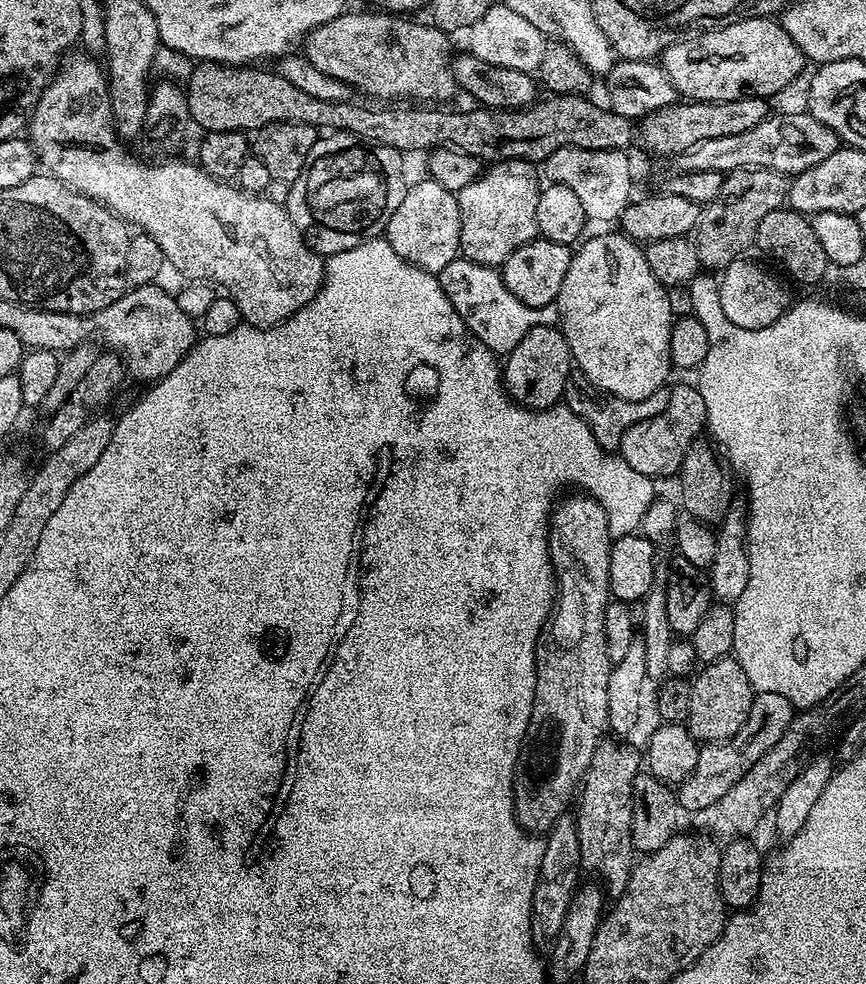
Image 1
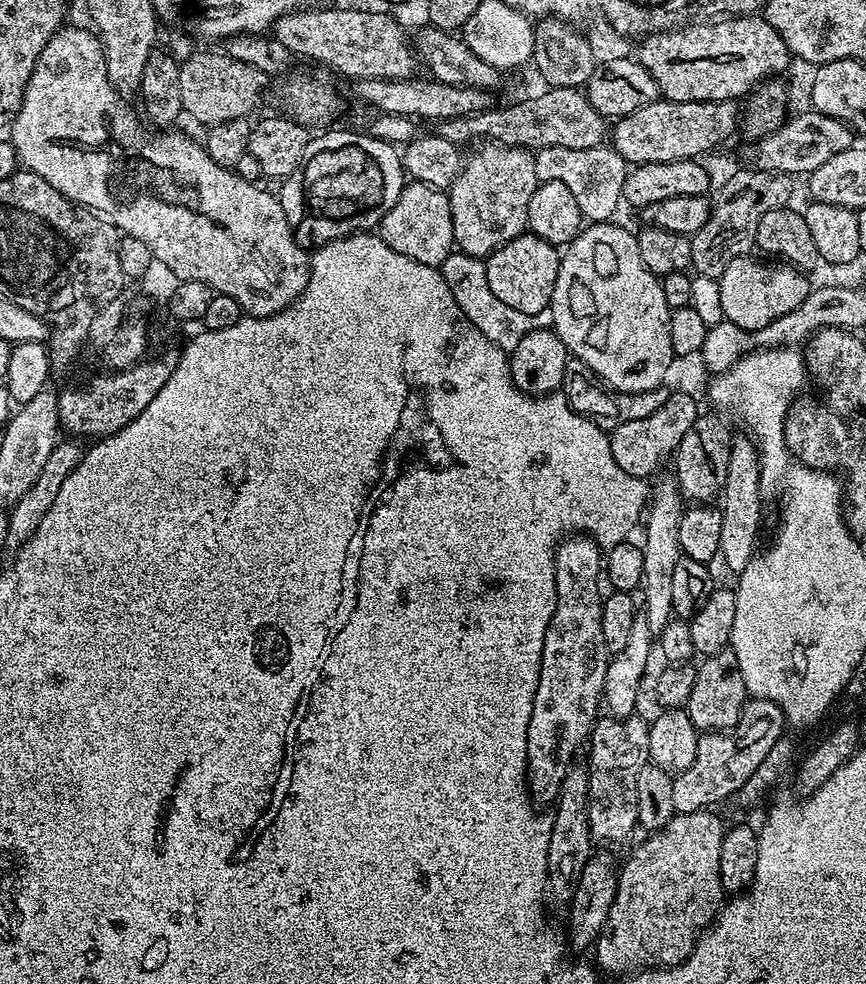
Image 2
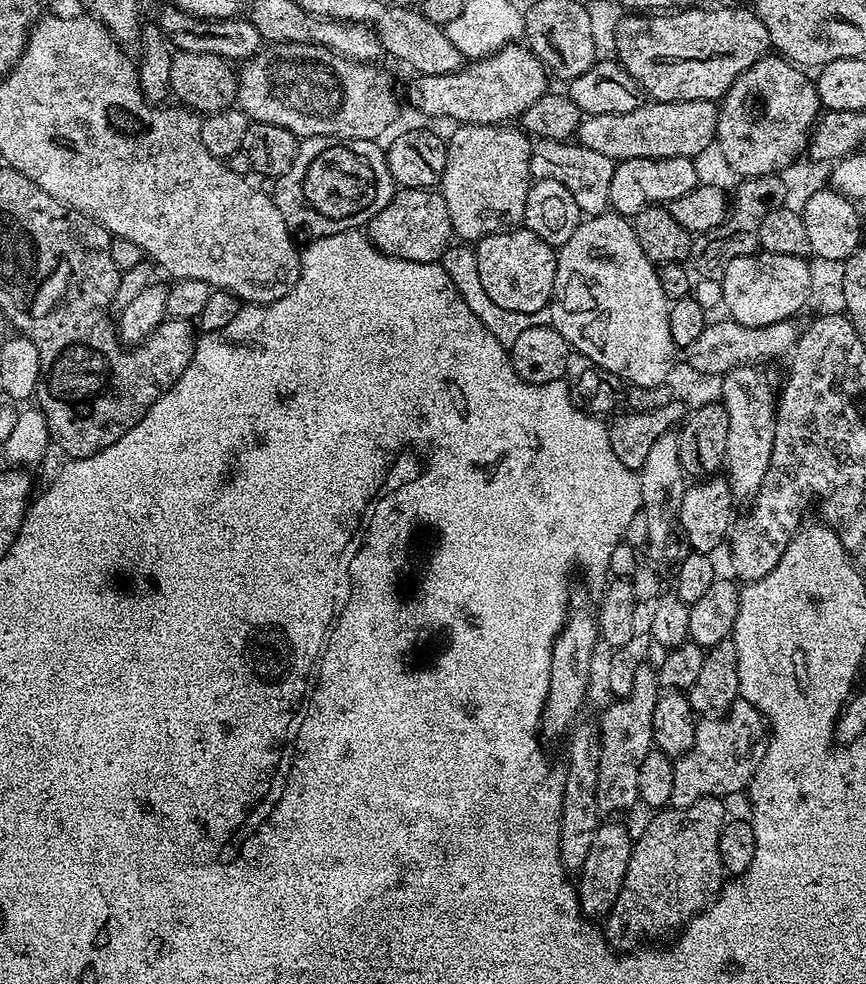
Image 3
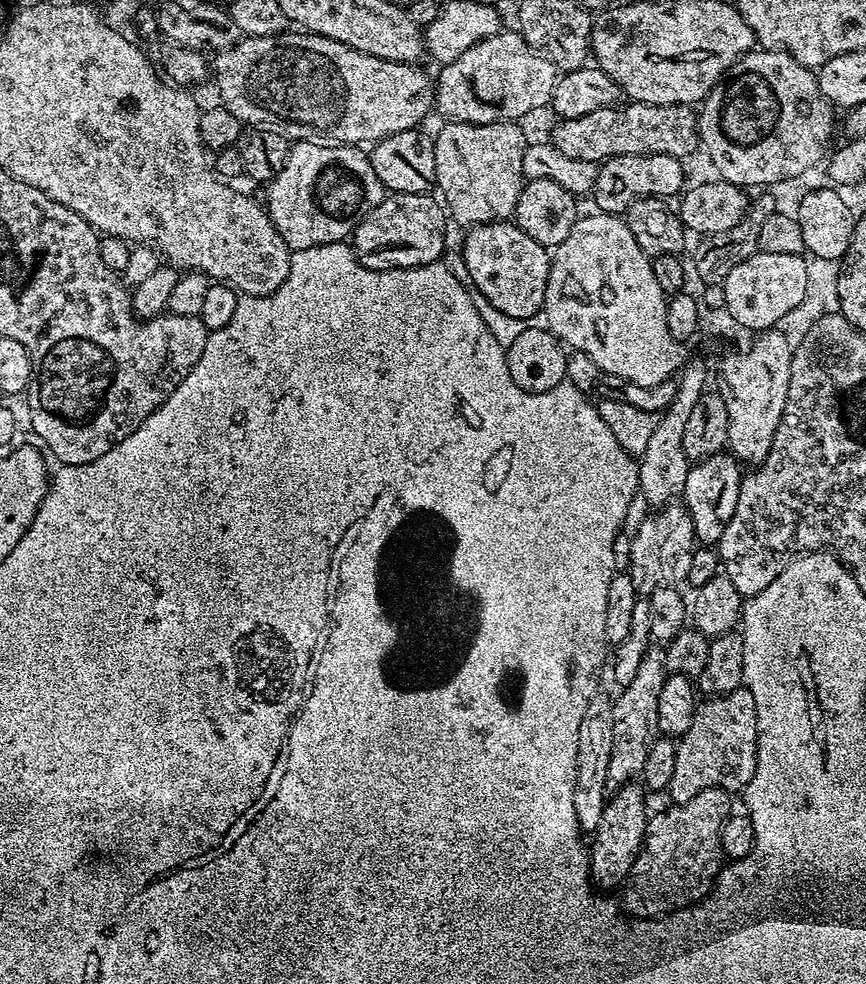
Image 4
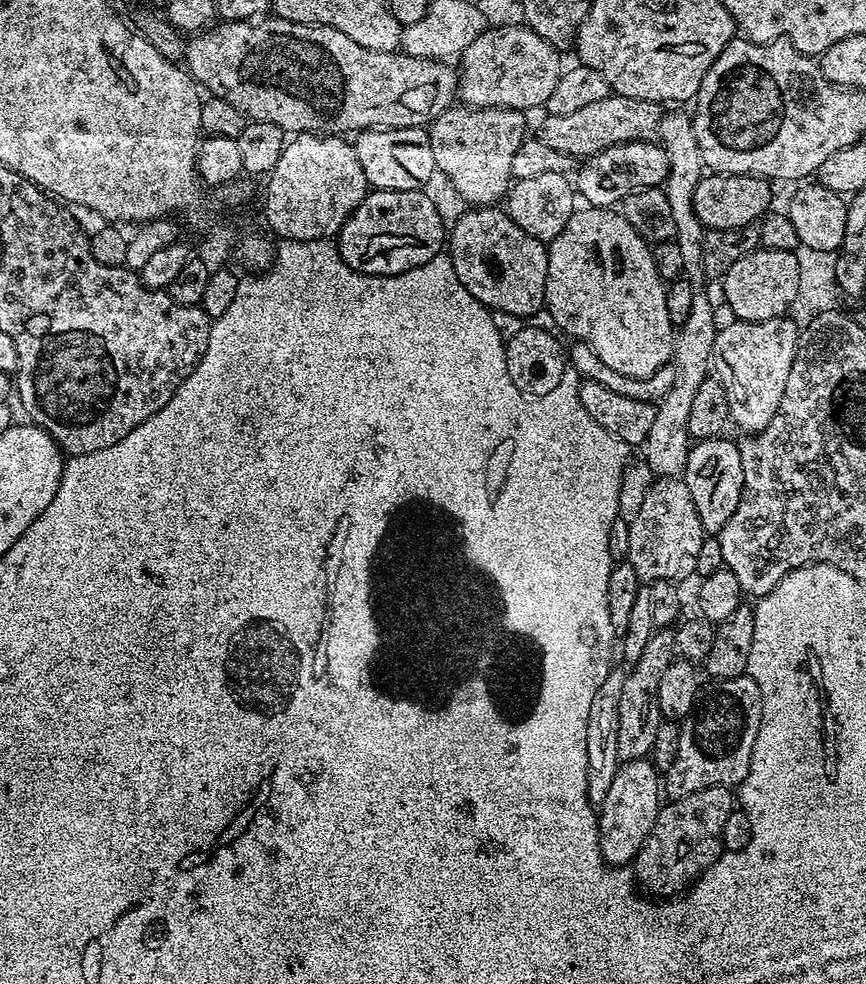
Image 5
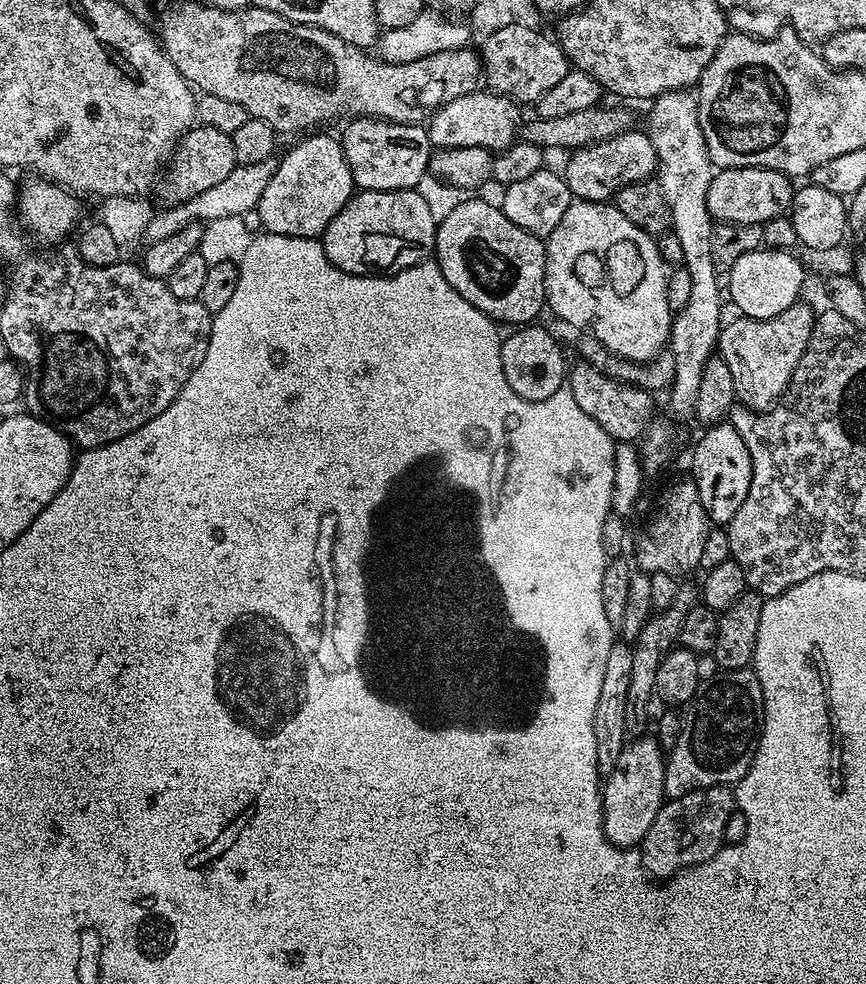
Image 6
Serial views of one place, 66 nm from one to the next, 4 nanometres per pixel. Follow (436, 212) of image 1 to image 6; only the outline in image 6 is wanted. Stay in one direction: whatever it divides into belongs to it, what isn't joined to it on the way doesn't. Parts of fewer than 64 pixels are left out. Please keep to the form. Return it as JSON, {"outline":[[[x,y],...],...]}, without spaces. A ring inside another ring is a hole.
{"outline":[[[403,188],[402,190],[390,190],[389,192],[357,191],[338,214],[326,226],[322,243],[326,258],[338,270],[349,272],[355,276],[371,276],[373,274],[391,274],[401,272],[410,266],[422,263],[429,259],[436,250],[436,225],[437,213],[432,213],[426,197],[420,190]]]}

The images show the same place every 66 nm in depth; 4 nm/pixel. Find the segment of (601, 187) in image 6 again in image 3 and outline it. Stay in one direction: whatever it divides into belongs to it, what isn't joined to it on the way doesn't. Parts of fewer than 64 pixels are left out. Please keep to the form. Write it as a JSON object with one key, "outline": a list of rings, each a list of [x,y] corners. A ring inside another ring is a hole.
{"outline":[[[630,158],[619,161],[610,181],[608,202],[611,211],[625,218],[634,218],[650,204],[664,206],[682,198],[682,194],[690,194],[690,190],[694,190],[702,180],[696,164],[693,158]]]}

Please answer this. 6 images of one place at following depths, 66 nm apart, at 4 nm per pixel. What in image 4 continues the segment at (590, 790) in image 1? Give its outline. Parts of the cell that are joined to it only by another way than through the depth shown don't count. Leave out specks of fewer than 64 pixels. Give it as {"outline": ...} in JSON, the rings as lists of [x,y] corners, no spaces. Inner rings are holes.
{"outline":[[[650,646],[642,654],[642,663],[638,665],[634,678],[630,678],[630,682],[619,689],[620,697],[612,700],[609,785],[629,783],[643,773],[646,754],[650,754],[650,746],[654,746],[654,742],[661,735],[658,726],[658,697],[669,674],[664,648]]]}

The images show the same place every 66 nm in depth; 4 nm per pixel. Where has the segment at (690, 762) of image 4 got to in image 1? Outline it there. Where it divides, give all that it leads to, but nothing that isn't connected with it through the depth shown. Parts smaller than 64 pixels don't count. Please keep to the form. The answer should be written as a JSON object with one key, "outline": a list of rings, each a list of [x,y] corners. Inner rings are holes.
{"outline":[[[756,692],[742,730],[738,730],[734,738],[719,744],[704,744],[701,747],[698,766],[694,766],[694,770],[678,786],[681,809],[691,814],[718,802],[718,798],[722,798],[722,794],[726,794],[726,790],[730,790],[730,786],[734,786],[734,782],[738,782],[742,774],[749,772],[754,762],[758,762],[758,758],[762,758],[762,754],[766,754],[766,750],[770,750],[770,746],[774,746],[774,742],[778,742],[782,734],[786,734],[793,715],[791,702],[782,698],[782,694]]]}

